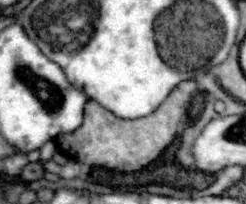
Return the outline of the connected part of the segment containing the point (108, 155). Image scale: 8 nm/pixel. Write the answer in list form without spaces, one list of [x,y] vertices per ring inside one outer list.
[[[192,79],[184,81],[168,95],[168,99],[152,115],[132,121],[118,119],[108,109],[100,107],[96,101],[88,101],[84,109],[84,123],[76,131],[56,137],[56,145],[64,155],[88,165],[116,171],[138,171],[148,163],[152,163],[174,141],[178,125],[182,117],[188,113],[188,105],[196,89],[198,89],[196,81]]]

